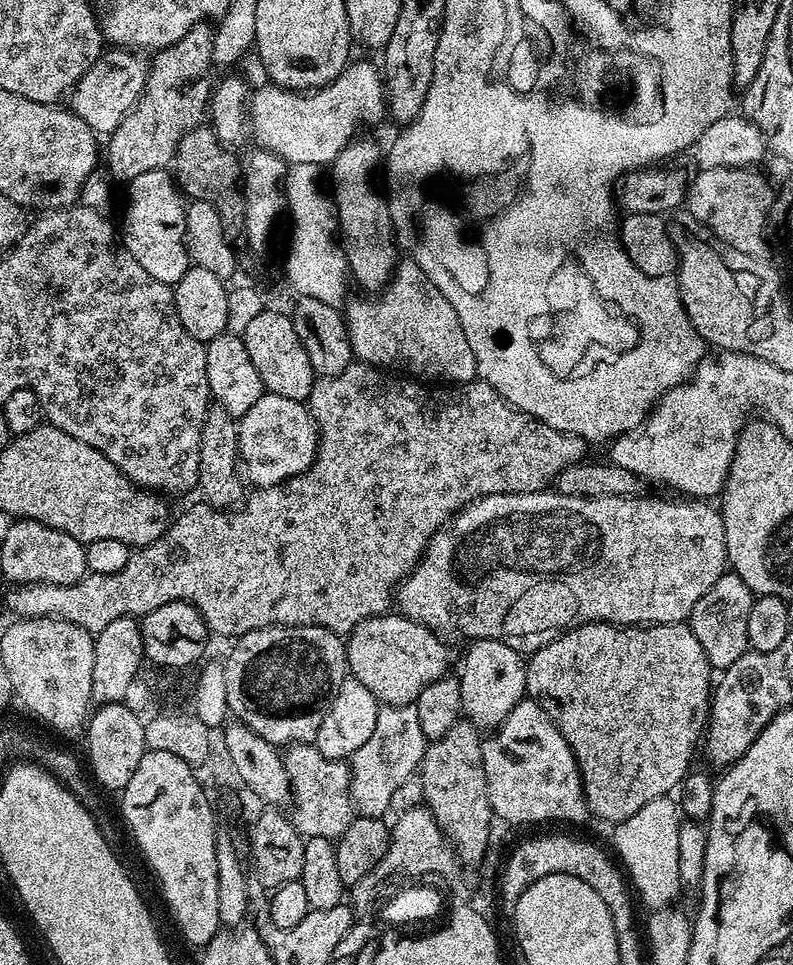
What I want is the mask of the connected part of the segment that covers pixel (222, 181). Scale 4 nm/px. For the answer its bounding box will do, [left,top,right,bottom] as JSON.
[174,126,244,229]

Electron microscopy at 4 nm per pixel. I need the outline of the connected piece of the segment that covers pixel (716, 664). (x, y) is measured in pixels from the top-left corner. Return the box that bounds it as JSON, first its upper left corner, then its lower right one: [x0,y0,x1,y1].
[686,570,754,670]

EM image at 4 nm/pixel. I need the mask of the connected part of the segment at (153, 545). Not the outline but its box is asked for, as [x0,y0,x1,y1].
[8,362,586,638]

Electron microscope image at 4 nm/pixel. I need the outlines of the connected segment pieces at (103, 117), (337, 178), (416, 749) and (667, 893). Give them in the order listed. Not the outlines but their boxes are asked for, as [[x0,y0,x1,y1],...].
[[70,48,146,134],[330,138,398,294],[350,703,426,817],[611,796,682,910]]

